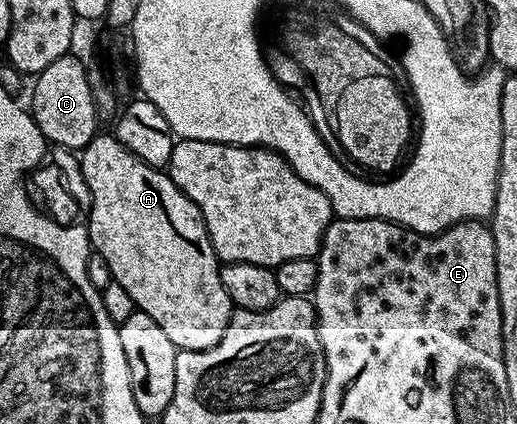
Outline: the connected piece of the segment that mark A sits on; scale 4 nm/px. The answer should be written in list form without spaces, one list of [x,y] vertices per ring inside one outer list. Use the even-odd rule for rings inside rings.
[[[103,135],[94,136],[85,149],[81,150],[80,164],[84,179],[88,183],[88,191],[92,195],[92,203],[88,210],[88,216],[90,216],[90,221],[88,220],[90,243],[93,252],[104,255],[104,260],[110,268],[112,280],[120,283],[120,287],[124,287],[124,291],[128,291],[128,295],[132,295],[135,306],[141,312],[152,315],[152,319],[156,319],[156,323],[160,323],[164,335],[168,335],[168,339],[172,339],[175,349],[207,349],[216,343],[220,343],[224,331],[230,326],[232,306],[228,299],[228,291],[224,291],[224,283],[220,283],[220,262],[214,253],[206,224],[201,211],[196,207],[196,203],[192,203],[192,199],[188,199],[188,195],[184,195],[184,191],[180,191],[180,187],[176,187],[176,183],[170,177],[169,172],[146,165],[139,157],[132,155],[132,151],[125,149],[118,142],[117,137],[113,135],[107,135],[107,137],[103,137]]]

